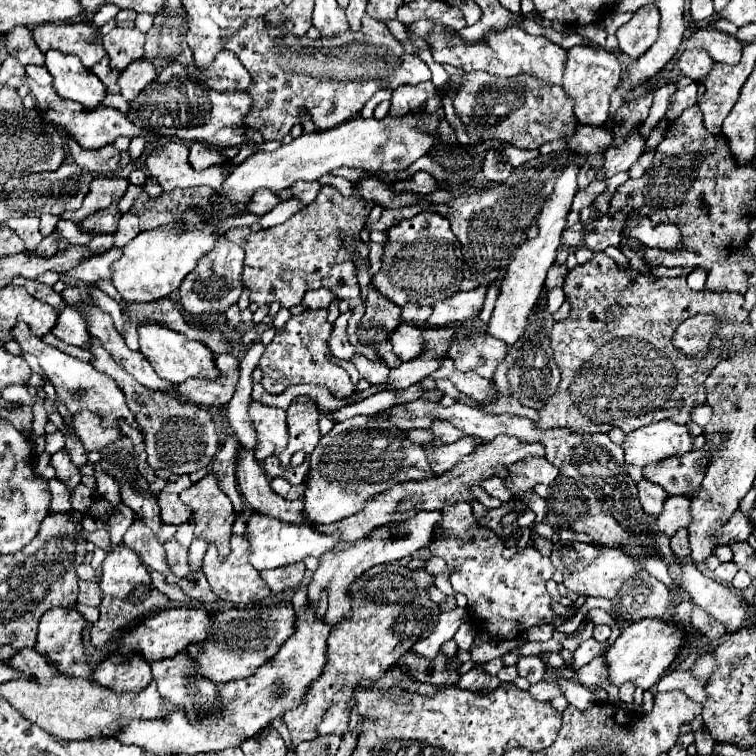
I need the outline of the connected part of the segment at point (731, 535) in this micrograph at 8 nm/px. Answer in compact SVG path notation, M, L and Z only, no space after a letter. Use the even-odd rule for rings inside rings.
M737 510L731 520L723 526L723 530L719 530L719 544L727 544L729 540L741 540L741 542L747 542L747 538L751 536L753 532L753 524L751 520L741 512Z

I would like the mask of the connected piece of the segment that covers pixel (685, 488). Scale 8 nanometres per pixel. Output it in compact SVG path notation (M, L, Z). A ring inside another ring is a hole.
M703 449L675 458L665 458L659 464L651 464L643 468L643 476L649 482L663 486L670 496L694 496L701 488L701 478L705 476L707 466L709 458ZM695 465L699 465L699 469Z

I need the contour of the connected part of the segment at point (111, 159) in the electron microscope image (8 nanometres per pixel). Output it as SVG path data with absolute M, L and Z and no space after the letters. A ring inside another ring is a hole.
M69 140L69 148L75 162L83 170L97 172L97 174L111 174L121 170L121 164L119 164L121 154L115 146L105 146L101 150L83 150L75 140Z

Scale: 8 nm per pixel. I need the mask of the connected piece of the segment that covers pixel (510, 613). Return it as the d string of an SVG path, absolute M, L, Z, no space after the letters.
M455 502L441 510L441 522L437 524L429 548L433 556L447 562L453 590L467 596L469 616L477 618L477 622L491 632L491 636L511 640L521 636L531 626L561 624L565 620L553 614L551 596L545 588L547 580L555 572L551 560L541 556L537 548L525 548L525 552L505 560L502 556L505 542L493 530L479 526L469 502Z

